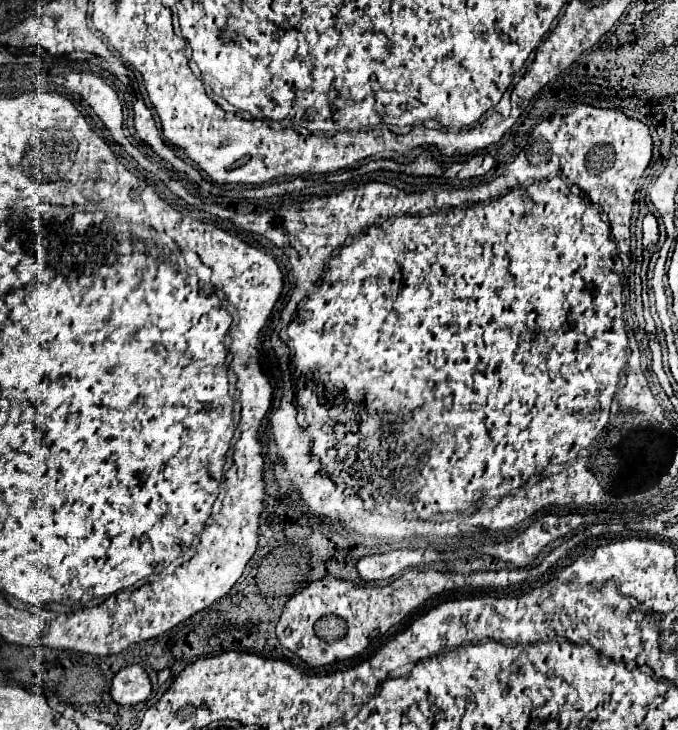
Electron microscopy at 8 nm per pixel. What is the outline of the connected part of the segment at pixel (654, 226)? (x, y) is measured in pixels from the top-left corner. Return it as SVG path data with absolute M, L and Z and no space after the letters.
M648 213L642 221L642 231L644 231L644 247L656 247L658 245L658 237L660 237L660 229L658 229L658 219Z

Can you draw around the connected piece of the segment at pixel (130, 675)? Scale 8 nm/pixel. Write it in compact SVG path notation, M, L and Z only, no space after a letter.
M128 665L120 669L110 687L110 695L120 705L136 705L150 695L148 673L140 665Z

